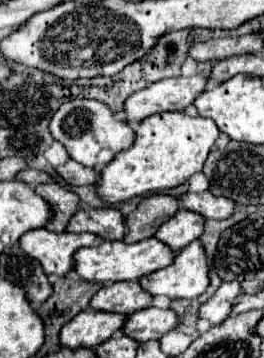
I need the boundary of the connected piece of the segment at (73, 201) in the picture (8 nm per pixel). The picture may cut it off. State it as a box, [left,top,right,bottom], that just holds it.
[35,182,81,232]

